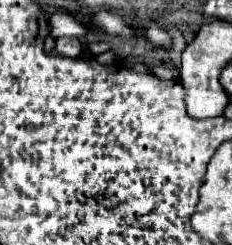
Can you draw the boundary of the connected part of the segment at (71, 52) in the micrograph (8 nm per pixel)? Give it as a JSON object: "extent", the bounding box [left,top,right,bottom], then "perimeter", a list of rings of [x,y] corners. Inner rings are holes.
{"extent":[54,38,82,58],"perimeter":[[[58,38],[54,50],[56,50],[60,56],[76,58],[76,56],[80,56],[80,52],[82,52],[82,44],[80,44],[78,38]]]}

